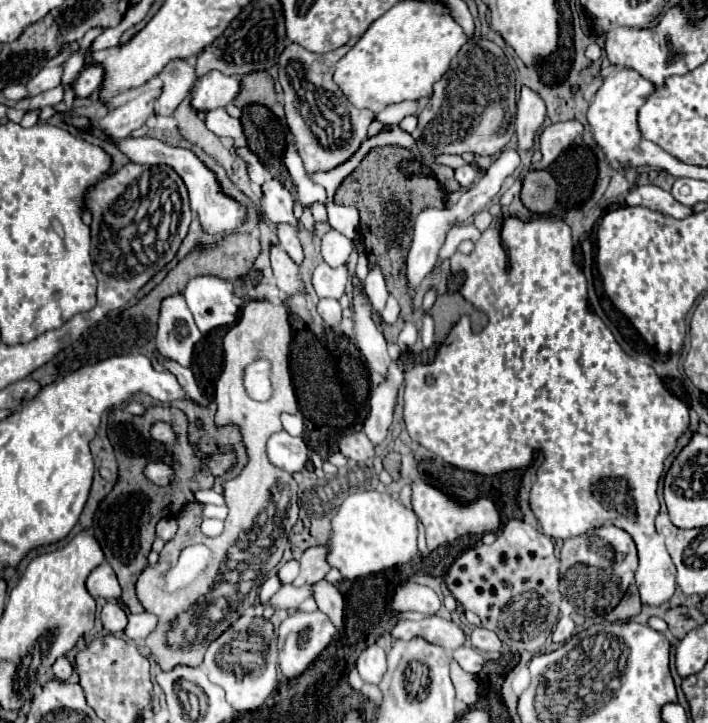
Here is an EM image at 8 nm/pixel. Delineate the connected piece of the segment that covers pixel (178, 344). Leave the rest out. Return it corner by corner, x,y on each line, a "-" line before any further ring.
183,293
163,299
157,327
157,349
161,355
189,367
195,343
201,339

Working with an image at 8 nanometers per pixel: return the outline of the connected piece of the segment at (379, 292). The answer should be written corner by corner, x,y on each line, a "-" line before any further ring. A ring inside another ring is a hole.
375,263
369,273
367,273
367,279
365,279
365,291
375,307
377,313
383,311
385,307
385,301
387,301
387,287
385,287
385,277
383,277
383,269

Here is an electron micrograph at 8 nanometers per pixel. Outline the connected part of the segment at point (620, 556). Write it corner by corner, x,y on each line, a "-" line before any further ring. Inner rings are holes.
615,525
565,539
561,547
561,595
583,617
603,617
621,601
637,569
637,549
631,535

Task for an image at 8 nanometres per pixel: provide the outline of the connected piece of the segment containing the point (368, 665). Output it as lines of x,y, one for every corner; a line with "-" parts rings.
369,645
357,659
357,671
365,683
379,685
385,669
385,651
379,645

